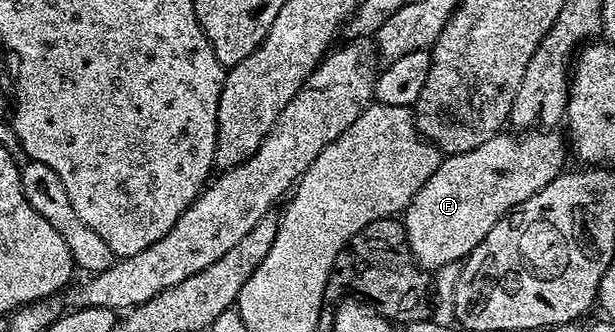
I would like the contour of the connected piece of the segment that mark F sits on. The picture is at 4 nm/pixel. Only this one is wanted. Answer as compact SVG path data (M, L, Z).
M531 130L528 131L526 134L511 134L515 136L507 136L508 134L500 134L498 136L494 136L493 138L489 138L489 142L481 142L481 146L477 146L476 148L474 148L473 150L469 150L468 152L457 152L454 154L444 155L442 159L440 159L439 165L437 166L437 170L429 178L429 182L425 182L425 186L421 186L421 190L417 190L417 194L415 195L415 197L413 197L412 200L409 201L409 203L407 203L407 207L401 216L401 223L404 230L407 232L407 241L409 242L409 246L411 247L411 252L413 255L415 255L415 260L417 263L419 263L420 268L424 270L436 270L441 266L445 266L446 263L460 263L466 260L467 255L469 255L469 253L471 253L471 251L474 250L475 247L483 241L483 239L485 238L485 234L489 234L489 230L492 228L494 224L498 222L500 218L507 215L507 213L510 212L511 209L515 208L521 202L525 202L529 198L533 198L533 194L537 194L545 186L549 186L549 182L553 182L556 178L558 178L558 176L560 176L560 174L564 171L565 165L563 165L563 159L566 158L568 149L565 147L565 144L564 144L565 149L563 149L562 142L559 141L558 138L554 136L555 134L556 133L551 130Z

